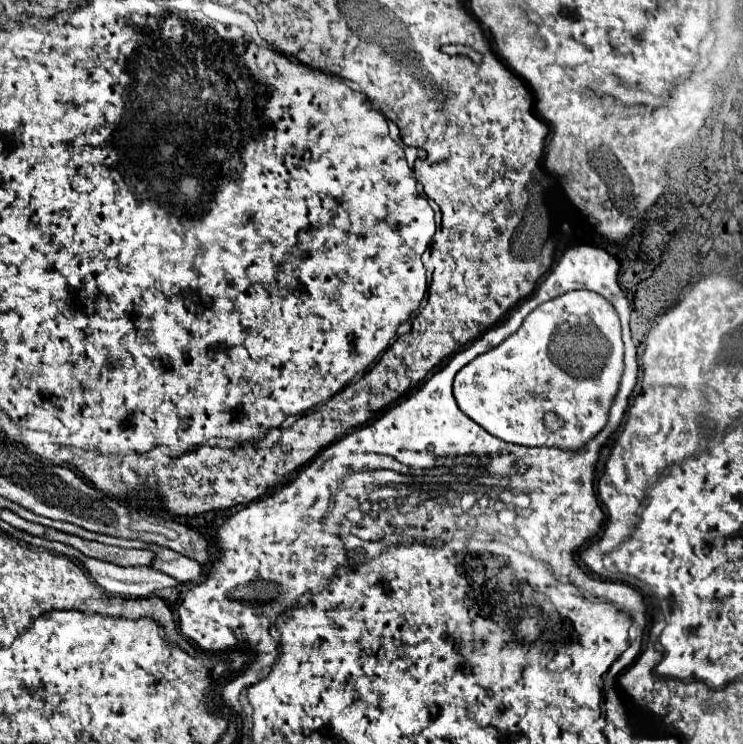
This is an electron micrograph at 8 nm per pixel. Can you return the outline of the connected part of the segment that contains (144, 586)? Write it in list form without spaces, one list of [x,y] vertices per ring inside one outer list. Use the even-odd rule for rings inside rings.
[[[14,530],[12,534],[14,538],[20,538],[24,540],[26,544],[32,544],[32,546],[40,546],[40,548],[46,548],[50,552],[58,552],[58,554],[66,554],[68,558],[74,558],[78,562],[82,562],[88,572],[92,574],[92,578],[108,592],[108,594],[116,594],[116,596],[132,596],[132,598],[142,598],[142,596],[150,596],[154,594],[156,590],[160,588],[172,588],[172,586],[178,586],[180,582],[174,580],[172,576],[160,572],[160,570],[154,570],[154,568],[148,568],[148,566],[130,566],[130,568],[124,568],[124,566],[116,566],[112,562],[102,562],[102,560],[96,560],[96,558],[90,558],[90,556],[84,556],[82,552],[78,552],[76,548],[72,546],[66,546],[62,542],[50,542],[50,540],[44,540],[44,538],[36,538],[28,532],[22,532],[22,530]]]

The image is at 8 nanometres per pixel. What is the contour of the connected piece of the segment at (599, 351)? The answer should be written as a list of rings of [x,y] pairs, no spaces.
[[[572,290],[532,310],[522,326],[500,346],[464,366],[454,378],[454,398],[468,418],[504,442],[580,450],[608,420],[608,410],[624,370],[622,354],[624,344],[614,306],[590,290]]]

